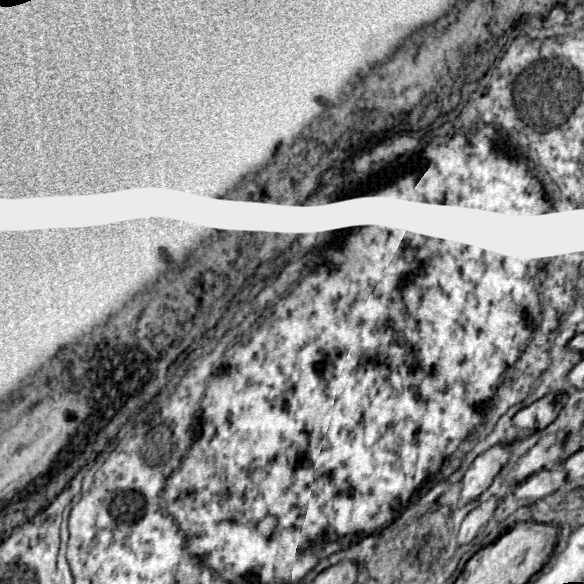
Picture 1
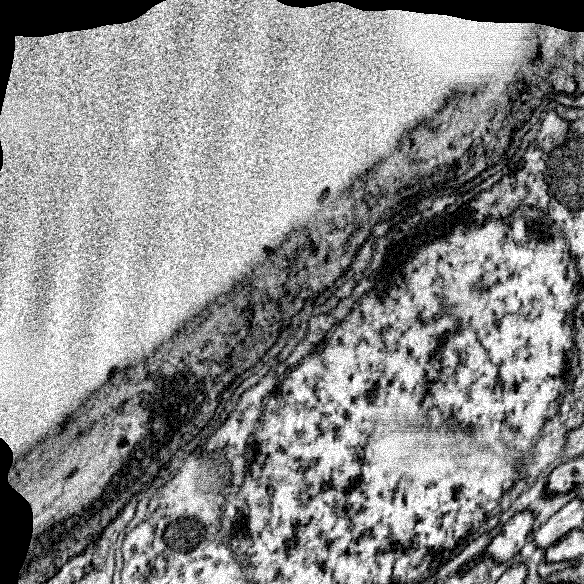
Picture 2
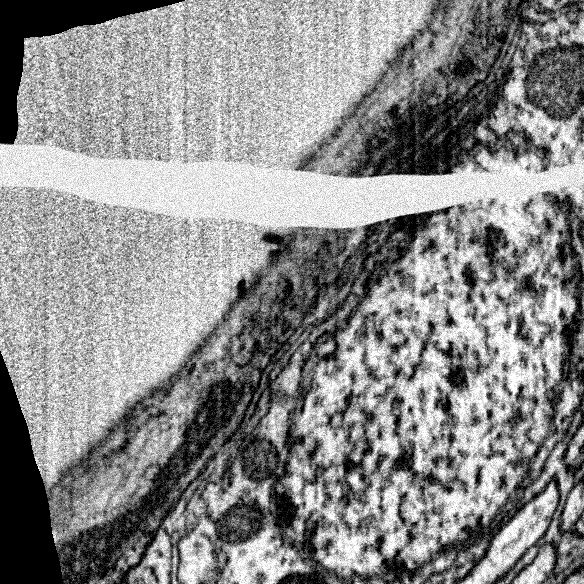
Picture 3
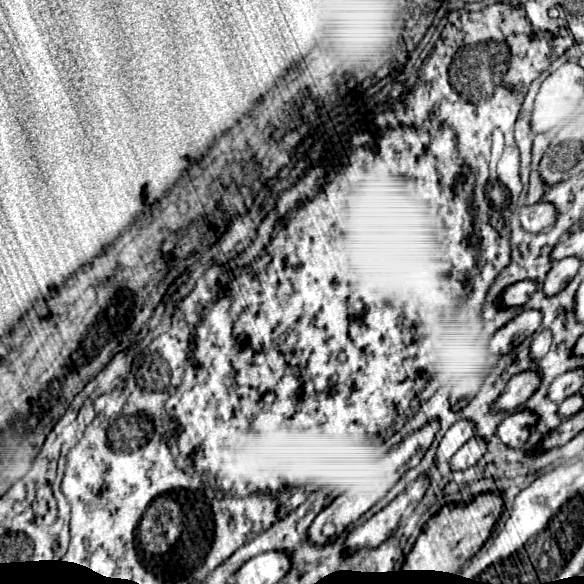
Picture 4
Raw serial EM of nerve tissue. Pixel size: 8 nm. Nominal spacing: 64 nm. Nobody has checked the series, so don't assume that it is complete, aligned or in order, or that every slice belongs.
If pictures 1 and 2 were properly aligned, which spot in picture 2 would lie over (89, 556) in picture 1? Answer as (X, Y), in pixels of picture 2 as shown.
(144, 582)

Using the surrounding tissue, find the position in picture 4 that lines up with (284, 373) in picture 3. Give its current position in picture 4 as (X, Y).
(184, 294)

